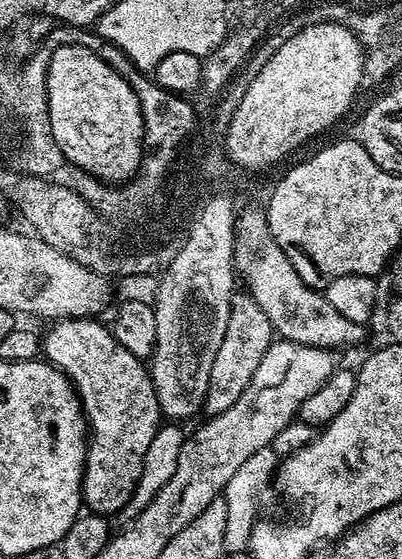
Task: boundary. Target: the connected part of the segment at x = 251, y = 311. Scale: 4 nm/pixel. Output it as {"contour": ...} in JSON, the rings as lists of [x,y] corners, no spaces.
{"contour":[[[250,293],[233,294],[230,317],[226,321],[226,337],[222,337],[222,345],[218,345],[218,353],[214,353],[214,365],[210,368],[210,381],[206,385],[202,408],[205,416],[226,413],[226,409],[230,409],[230,405],[234,405],[234,401],[242,397],[246,385],[252,383],[254,369],[258,369],[266,349],[273,341],[274,332],[270,317],[262,313],[254,296]]]}

